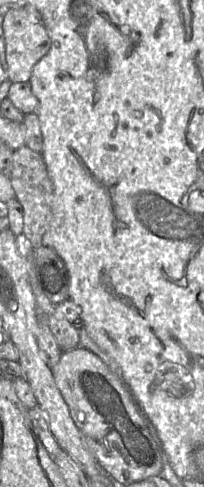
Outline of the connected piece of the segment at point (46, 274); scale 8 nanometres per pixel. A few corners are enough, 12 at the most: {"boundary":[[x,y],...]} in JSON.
{"boundary":[[52,248],[30,253],[41,291],[57,305],[69,298],[69,275]]}

